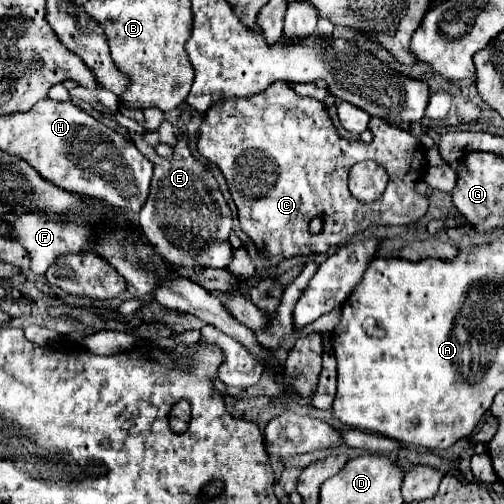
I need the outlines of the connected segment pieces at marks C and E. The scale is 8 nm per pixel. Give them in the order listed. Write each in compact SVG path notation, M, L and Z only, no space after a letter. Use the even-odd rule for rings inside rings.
M274 82L270 88L266 88L266 90L260 92L258 96L242 98L242 100L228 100L228 102L222 102L222 104L220 104L220 102L214 104L214 106L206 112L204 122L202 122L202 126L198 128L198 132L196 132L196 136L198 136L198 144L196 144L196 146L198 146L198 152L200 152L204 158L208 158L210 162L214 162L214 164L222 170L222 174L224 174L224 178L226 178L226 182L228 182L228 190L230 190L230 194L232 194L232 200L234 200L236 208L238 208L238 220L240 220L242 232L246 232L246 234L250 236L250 240L254 242L256 250L270 260L270 266L278 266L284 258L292 258L292 256L300 256L300 254L322 254L322 252L326 252L330 246L334 246L334 244L338 244L338 242L344 242L344 240L348 240L348 238L364 232L366 228L372 228L372 226L412 224L412 222L416 222L420 216L426 214L426 210L428 210L428 198L426 198L426 196L420 196L420 194L414 190L414 184L420 180L420 174L426 172L426 164L428 164L426 158L424 158L424 152L422 152L420 142L418 142L410 132L400 130L400 128L384 122L382 118L372 118L372 120L370 120L370 130L372 130L372 134L374 134L374 140L372 140L370 144L344 140L344 138L338 136L338 130L334 128L332 120L328 118L324 102L318 102L318 100L314 100L314 98L300 98L286 82ZM414 152L422 152L422 168L414 168L414 166L412 166L412 154L414 154ZM362 160L372 160L372 162L376 162L376 164L382 164L382 166L386 168L388 176L390 176L388 186L386 186L386 190L384 190L384 194L382 194L382 220L374 220L374 218L378 216L378 212L372 210L372 206L366 206L366 204L358 202L358 200L350 194L350 190L348 190L348 172L350 172L350 168L352 168L356 162L362 162ZM360 208L362 208L362 210L370 210L372 214L368 214L368 218L364 218L364 214L360 214ZM314 216L324 216L324 232L318 234L318 236L312 236L310 230L308 230L308 222L310 222L310 218L314 218Z
M162 122L154 132L146 132L144 136L130 132L130 138L154 164L150 196L140 212L140 228L146 240L154 244L156 252L174 268L226 268L232 260L232 246L228 242L232 210L228 208L212 172L192 156L186 136L170 122ZM162 142L174 148L172 158L156 154L156 146Z

